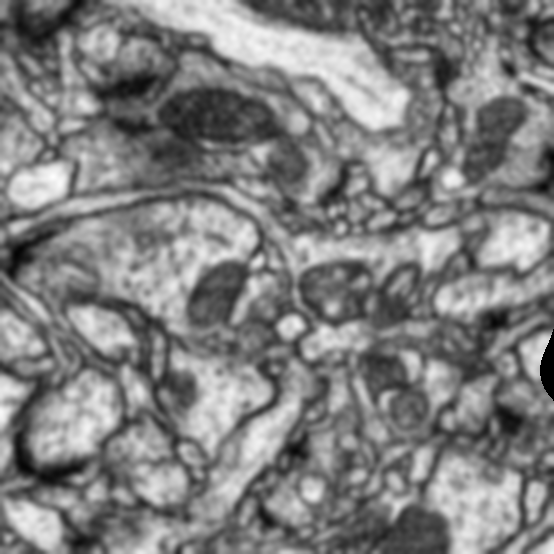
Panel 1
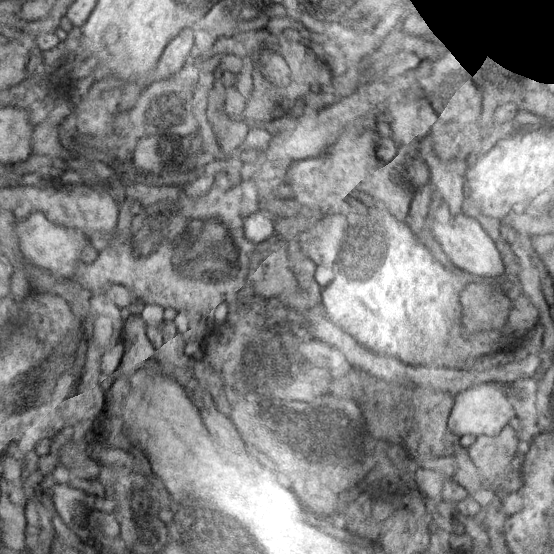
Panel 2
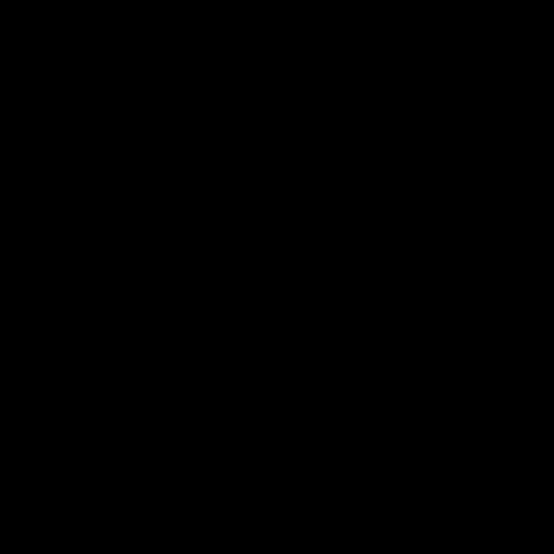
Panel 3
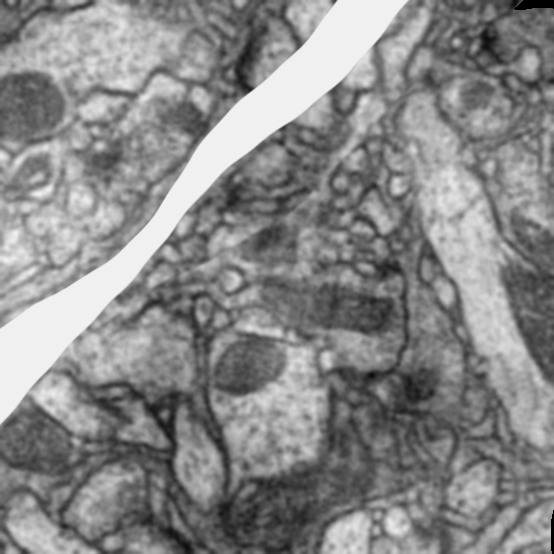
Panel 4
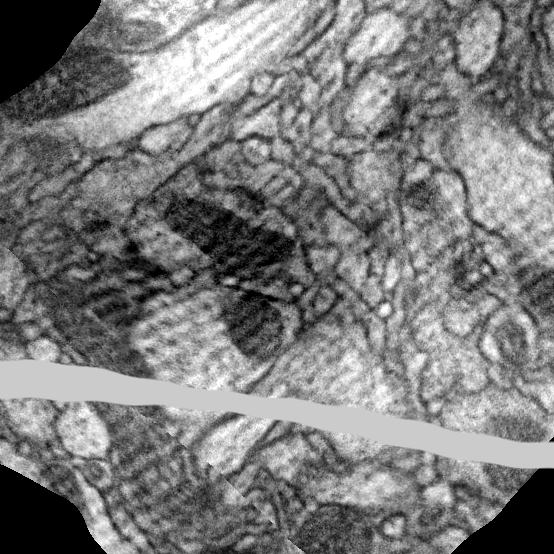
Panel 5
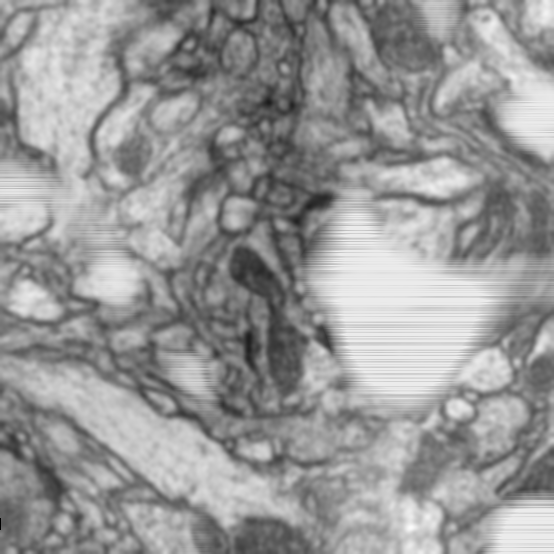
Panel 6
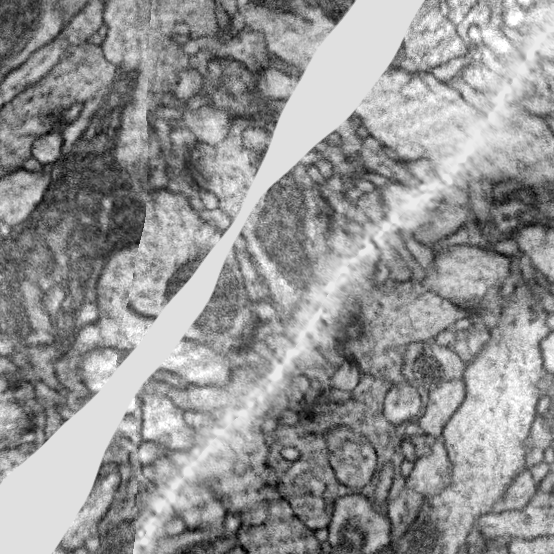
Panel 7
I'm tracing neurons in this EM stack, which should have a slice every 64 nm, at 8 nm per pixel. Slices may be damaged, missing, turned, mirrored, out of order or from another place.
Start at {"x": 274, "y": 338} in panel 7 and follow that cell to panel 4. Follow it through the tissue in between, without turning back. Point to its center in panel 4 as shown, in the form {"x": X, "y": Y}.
{"x": 202, "y": 309}

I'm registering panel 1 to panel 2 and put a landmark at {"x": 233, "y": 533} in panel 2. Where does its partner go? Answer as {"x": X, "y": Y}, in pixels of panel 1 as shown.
{"x": 285, "y": 10}

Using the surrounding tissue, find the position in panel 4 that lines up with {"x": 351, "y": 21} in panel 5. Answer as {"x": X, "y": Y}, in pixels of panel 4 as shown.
{"x": 386, "y": 55}

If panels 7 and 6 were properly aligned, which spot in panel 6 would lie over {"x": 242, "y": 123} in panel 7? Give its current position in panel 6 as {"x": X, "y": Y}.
{"x": 301, "y": 409}

